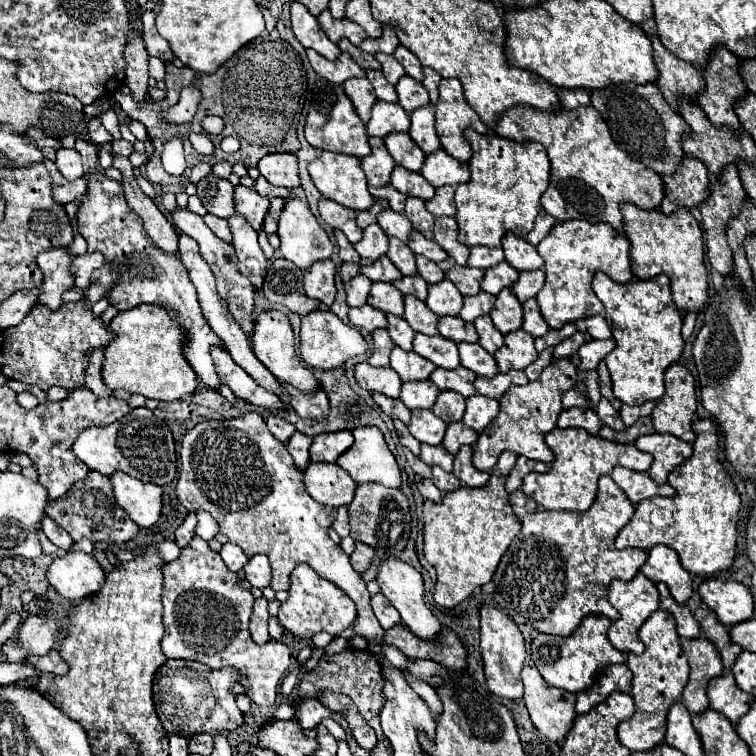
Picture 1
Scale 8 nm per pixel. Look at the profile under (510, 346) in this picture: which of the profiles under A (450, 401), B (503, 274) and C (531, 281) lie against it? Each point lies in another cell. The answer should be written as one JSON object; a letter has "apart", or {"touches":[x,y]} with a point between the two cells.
{"A":"apart","B":"apart","C":"apart"}

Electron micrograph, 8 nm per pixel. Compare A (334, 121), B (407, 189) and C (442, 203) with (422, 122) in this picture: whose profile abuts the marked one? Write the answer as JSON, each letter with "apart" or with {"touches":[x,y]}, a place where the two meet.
{"A":"apart","B":"apart","C":"apart"}

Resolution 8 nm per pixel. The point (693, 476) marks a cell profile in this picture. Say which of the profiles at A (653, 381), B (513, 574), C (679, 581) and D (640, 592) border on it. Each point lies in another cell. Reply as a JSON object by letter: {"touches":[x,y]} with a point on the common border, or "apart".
{"A":"apart","B":{"touches":[620,530]},"C":{"touches":[676,554]},"D":"apart"}

